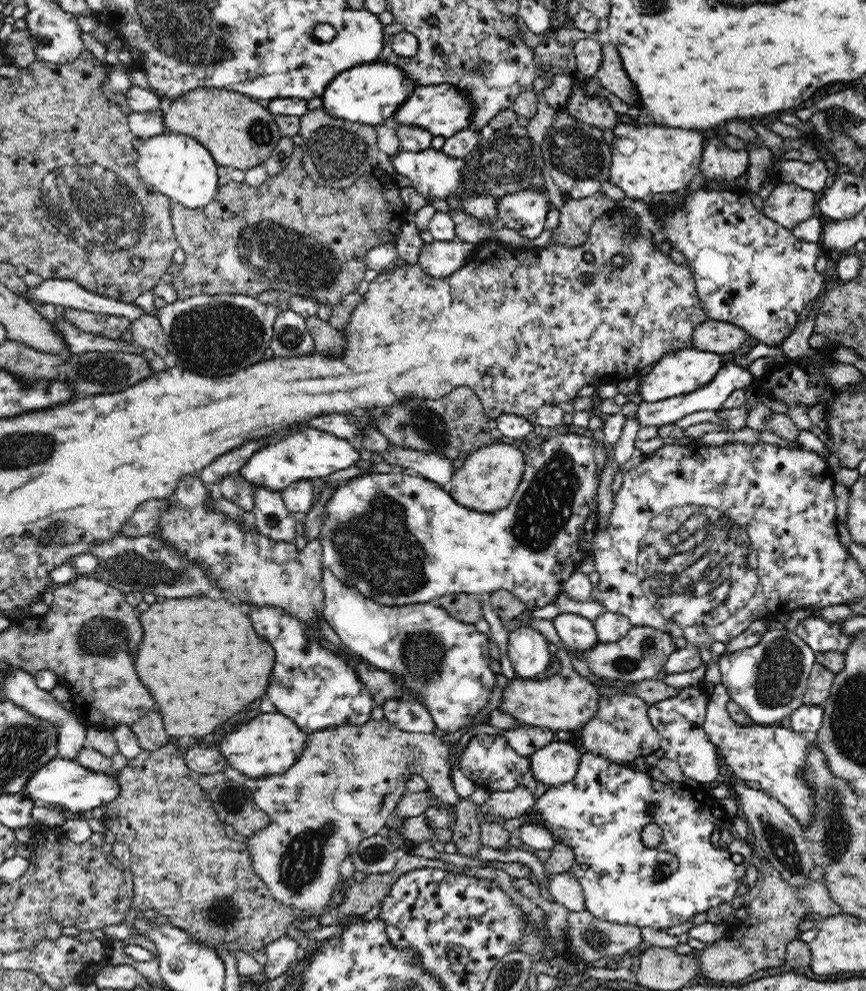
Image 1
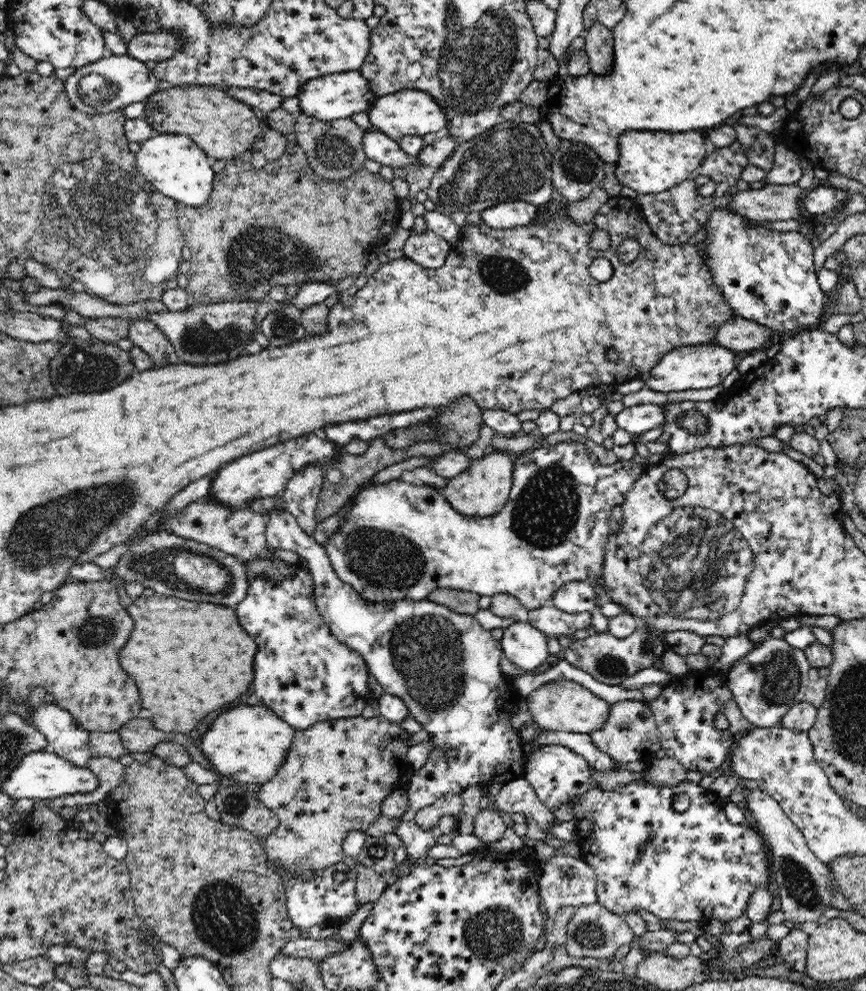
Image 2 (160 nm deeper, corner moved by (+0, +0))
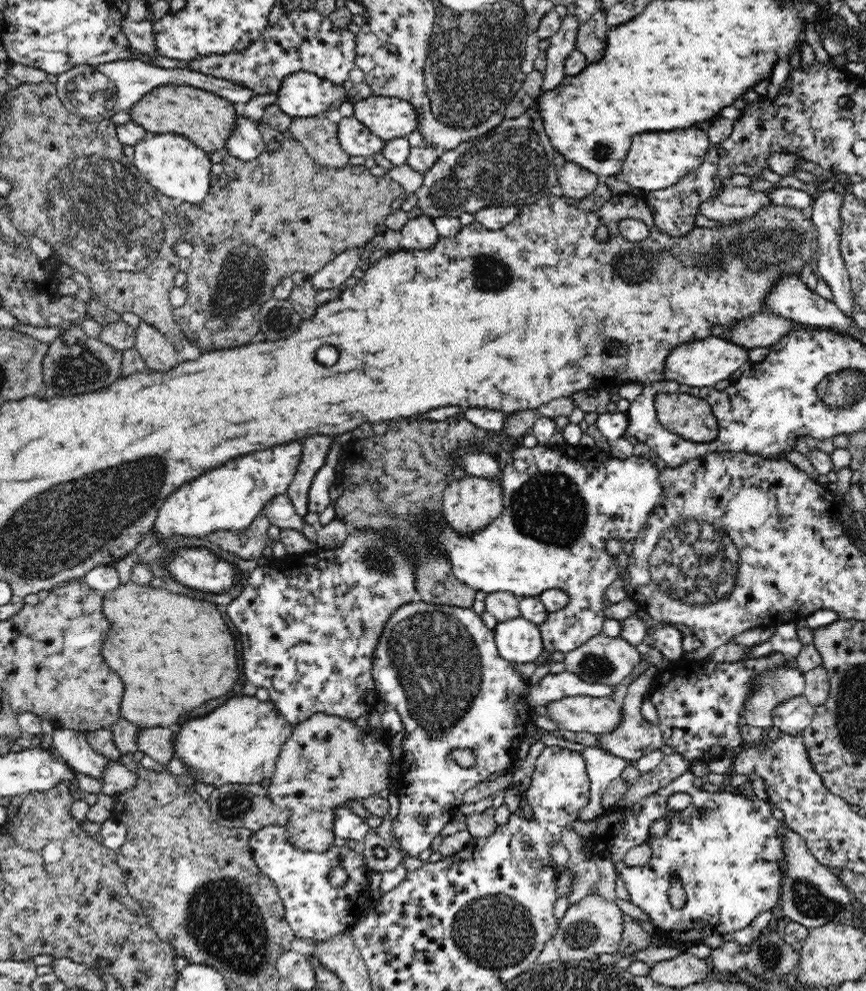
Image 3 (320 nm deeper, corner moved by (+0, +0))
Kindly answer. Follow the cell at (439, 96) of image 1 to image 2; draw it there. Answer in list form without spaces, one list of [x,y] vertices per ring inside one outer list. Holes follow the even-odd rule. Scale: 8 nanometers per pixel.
[[[404,90],[376,97],[367,110],[368,118],[376,131],[398,141],[404,135],[424,136],[447,128],[446,117],[436,101],[427,92]]]

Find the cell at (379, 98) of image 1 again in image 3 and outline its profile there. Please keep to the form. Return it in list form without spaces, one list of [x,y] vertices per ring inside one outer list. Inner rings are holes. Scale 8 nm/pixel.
[[[300,71],[283,80],[276,103],[293,118],[318,117],[337,109],[349,97],[349,84],[336,86],[314,73]]]

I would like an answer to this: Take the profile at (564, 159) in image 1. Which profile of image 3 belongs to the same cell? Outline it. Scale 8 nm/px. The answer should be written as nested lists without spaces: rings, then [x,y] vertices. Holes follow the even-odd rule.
[[[566,161],[564,167],[558,171],[559,185],[564,195],[580,201],[594,193],[596,186],[602,181],[601,177]]]

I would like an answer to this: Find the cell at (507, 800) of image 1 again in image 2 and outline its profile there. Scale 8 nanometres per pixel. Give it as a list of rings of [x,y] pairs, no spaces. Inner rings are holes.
[[[524,778],[504,783],[495,789],[493,806],[502,812],[519,812],[532,817],[544,831],[560,823],[551,810],[537,797],[532,785]]]

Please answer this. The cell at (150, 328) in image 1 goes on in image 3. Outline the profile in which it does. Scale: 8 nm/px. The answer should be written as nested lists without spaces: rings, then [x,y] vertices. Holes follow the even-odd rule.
[[[142,321],[135,333],[135,348],[149,371],[166,372],[178,364],[178,351],[174,344],[157,328]]]

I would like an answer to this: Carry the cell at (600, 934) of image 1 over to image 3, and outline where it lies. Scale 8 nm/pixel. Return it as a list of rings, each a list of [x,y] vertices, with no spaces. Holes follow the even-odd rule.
[[[598,892],[588,894],[580,902],[572,904],[560,920],[552,939],[560,961],[570,962],[590,958],[593,954],[613,954],[619,948],[623,933],[622,911],[612,900],[606,900]]]

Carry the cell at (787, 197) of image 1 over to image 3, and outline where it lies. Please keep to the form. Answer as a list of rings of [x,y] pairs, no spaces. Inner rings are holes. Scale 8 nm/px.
[[[736,186],[702,201],[700,213],[710,220],[727,223],[752,218],[756,212],[768,206],[774,206],[768,192],[755,192],[749,187]]]

